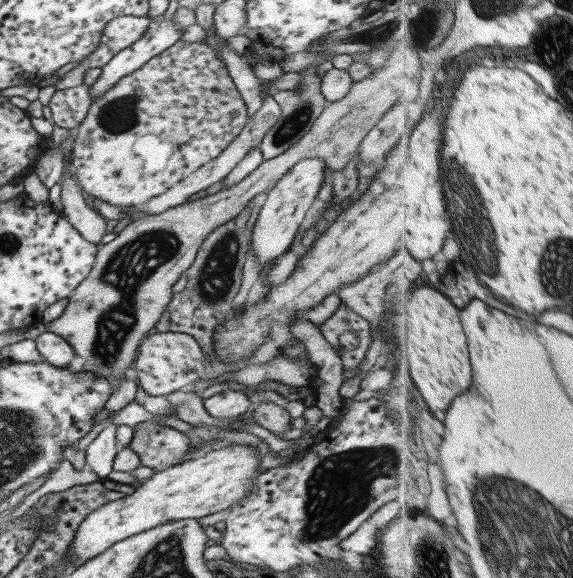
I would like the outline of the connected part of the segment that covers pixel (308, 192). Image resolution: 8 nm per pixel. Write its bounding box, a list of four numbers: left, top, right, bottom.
[252,159,324,266]

